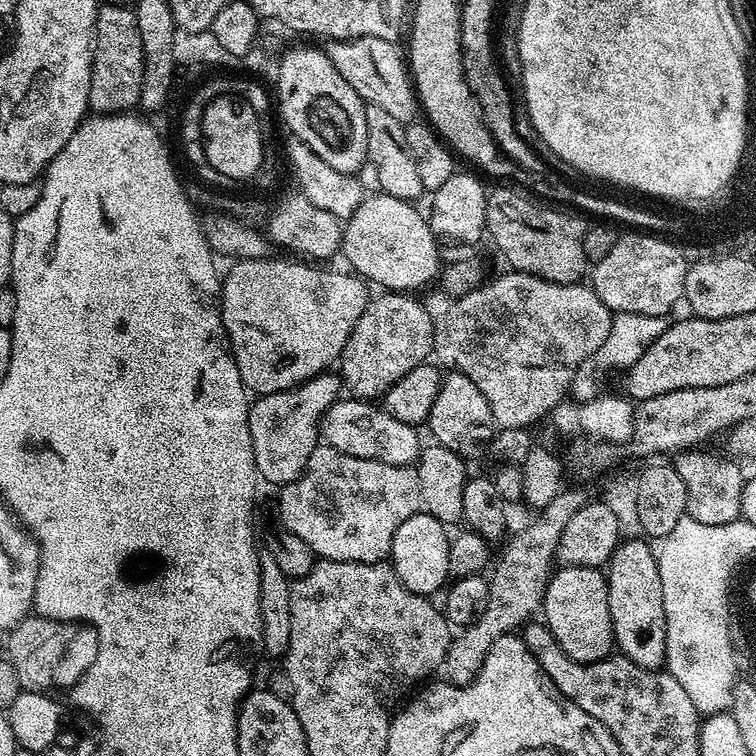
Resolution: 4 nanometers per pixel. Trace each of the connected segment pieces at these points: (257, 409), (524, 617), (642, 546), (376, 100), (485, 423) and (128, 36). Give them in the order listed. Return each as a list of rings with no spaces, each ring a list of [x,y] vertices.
[[[331,371],[311,376],[295,388],[281,392],[271,392],[269,396],[260,396],[251,401],[248,410],[250,442],[254,446],[254,462],[261,481],[275,486],[294,482],[302,473],[310,454],[320,440],[320,420],[324,411],[333,402],[341,399],[342,381],[339,375]]]
[[[572,488],[569,492],[568,489],[561,490],[554,502],[546,502],[546,506],[535,513],[536,520],[530,521],[525,528],[518,529],[512,537],[509,535],[503,541],[504,549],[497,560],[495,557],[490,568],[492,576],[487,577],[486,610],[482,610],[480,617],[463,629],[448,648],[442,665],[442,672],[448,675],[445,676],[447,683],[470,683],[478,674],[478,670],[482,670],[482,662],[486,662],[490,646],[494,646],[498,638],[515,633],[541,611],[544,591],[548,581],[552,579],[562,530],[566,522],[570,522],[570,518],[574,518],[574,514],[578,514],[578,510],[582,510],[582,506],[589,502],[590,496],[584,488]]]
[[[621,539],[606,568],[612,638],[619,655],[630,658],[630,662],[638,662],[638,666],[643,668],[659,669],[664,664],[664,655],[666,654],[666,610],[662,606],[662,578],[658,574],[658,562],[653,545],[651,548],[648,545],[651,543],[647,539],[639,539]]]
[[[363,36],[357,40],[334,40],[327,45],[326,51],[330,62],[334,62],[334,70],[354,86],[354,90],[365,104],[377,104],[382,110],[390,113],[390,118],[398,118],[398,122],[409,125],[418,116],[418,97],[412,83],[410,69],[403,51],[386,38],[370,38]]]
[[[453,371],[441,379],[438,398],[434,398],[434,406],[430,406],[426,428],[432,431],[431,439],[435,443],[465,458],[485,455],[497,431],[496,420],[490,414],[490,402],[486,402],[482,390],[478,390],[478,386],[474,386],[466,374]]]
[[[101,3],[96,10],[96,30],[92,50],[92,73],[88,107],[96,114],[127,112],[135,109],[142,94],[144,55],[142,34],[138,34],[138,22],[131,7]]]

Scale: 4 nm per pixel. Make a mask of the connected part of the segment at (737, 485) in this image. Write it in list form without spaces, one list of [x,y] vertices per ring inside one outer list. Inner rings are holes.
[[[681,450],[674,456],[678,478],[686,482],[687,515],[693,516],[698,522],[706,522],[706,526],[728,524],[740,516],[745,473],[740,473],[741,465],[727,455],[715,456],[712,452],[700,451],[704,450]]]

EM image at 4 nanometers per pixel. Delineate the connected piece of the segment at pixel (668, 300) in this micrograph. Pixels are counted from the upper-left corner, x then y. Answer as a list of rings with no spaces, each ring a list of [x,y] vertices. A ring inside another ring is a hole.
[[[638,234],[642,236],[621,235],[614,242],[614,250],[602,258],[602,262],[591,265],[590,286],[606,302],[606,306],[614,314],[625,312],[626,314],[650,314],[651,316],[667,317],[668,311],[684,299],[684,286],[688,273],[688,261],[683,257],[681,249],[674,246],[668,240],[656,234]]]

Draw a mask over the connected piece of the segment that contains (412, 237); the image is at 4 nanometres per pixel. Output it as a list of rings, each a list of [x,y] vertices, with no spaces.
[[[365,195],[358,210],[354,210],[354,214],[343,225],[344,236],[340,239],[342,256],[352,263],[351,271],[365,281],[373,285],[381,284],[384,290],[415,293],[415,288],[424,288],[435,276],[437,279],[441,275],[441,245],[425,213],[420,213],[415,203],[393,196],[375,195]]]

